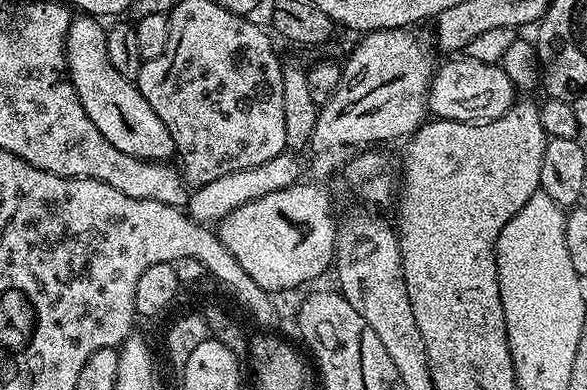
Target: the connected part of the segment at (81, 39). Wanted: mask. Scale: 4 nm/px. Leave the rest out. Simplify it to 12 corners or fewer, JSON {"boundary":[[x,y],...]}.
{"boundary":[[70,21],[69,81],[111,148],[164,163],[167,124],[107,60],[106,27]]}

